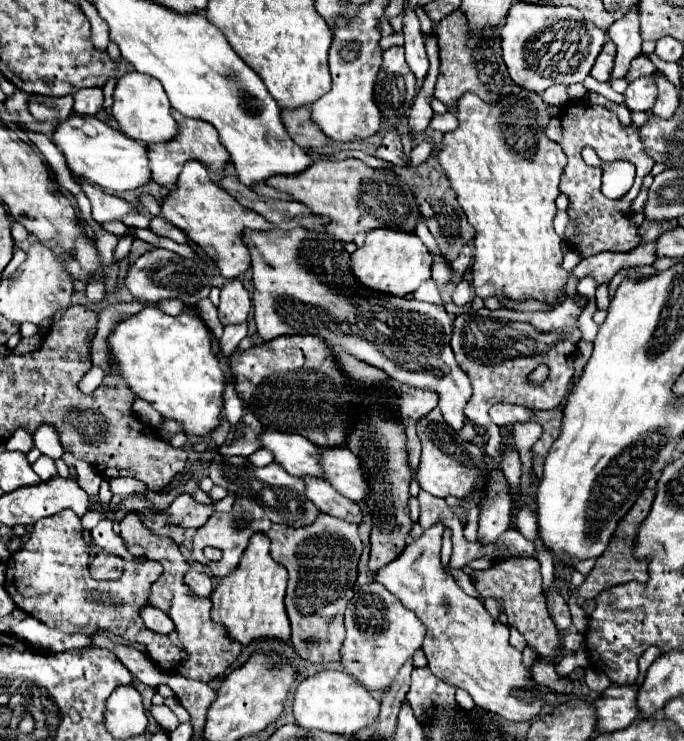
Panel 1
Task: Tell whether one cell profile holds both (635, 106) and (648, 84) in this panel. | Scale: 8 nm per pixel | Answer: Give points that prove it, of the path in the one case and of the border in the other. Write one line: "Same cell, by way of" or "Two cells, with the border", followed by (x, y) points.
Same cell, by way of (639, 92)

